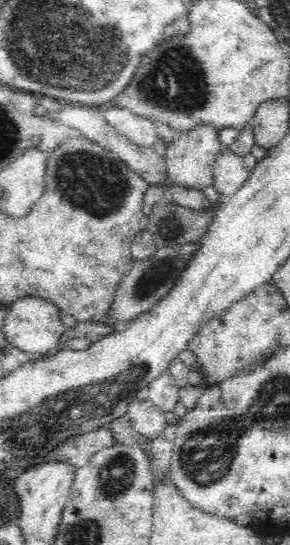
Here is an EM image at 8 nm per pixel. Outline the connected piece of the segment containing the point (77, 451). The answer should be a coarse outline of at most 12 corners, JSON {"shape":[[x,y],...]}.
{"shape":[[108,428],[64,441],[45,455],[46,463],[64,462],[74,470],[114,445]]}

